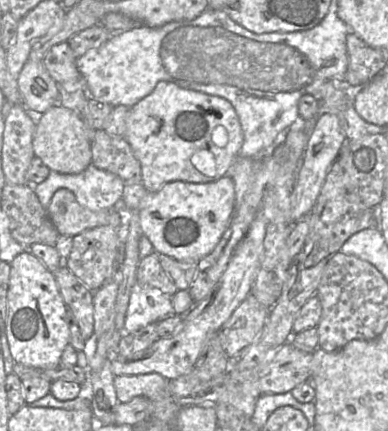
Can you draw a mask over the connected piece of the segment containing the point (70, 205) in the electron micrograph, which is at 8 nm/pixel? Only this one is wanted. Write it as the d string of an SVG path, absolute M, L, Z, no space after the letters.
M58 189L52 196L47 213L61 235L75 236L85 230L110 225L122 225L120 208L94 212L81 206L74 194L66 189Z

